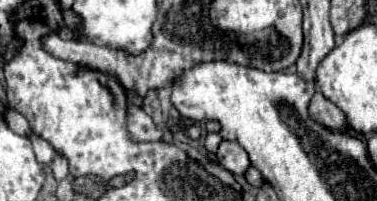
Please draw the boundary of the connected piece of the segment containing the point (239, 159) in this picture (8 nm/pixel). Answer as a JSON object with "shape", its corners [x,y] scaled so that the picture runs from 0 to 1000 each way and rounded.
{"shape":[[[607,697],[586,706],[576,746],[576,796],[597,846],[618,856],[623,876],[645,876],[666,826],[660,766],[629,706],[607,706]]]}

